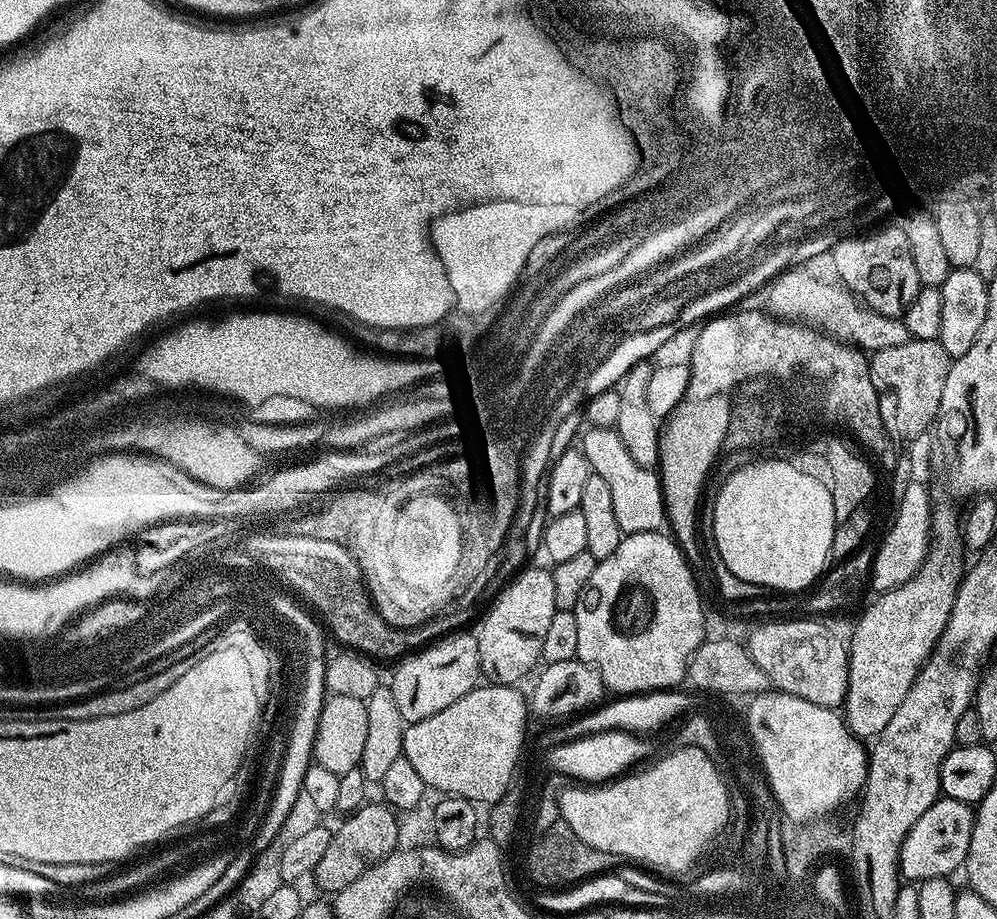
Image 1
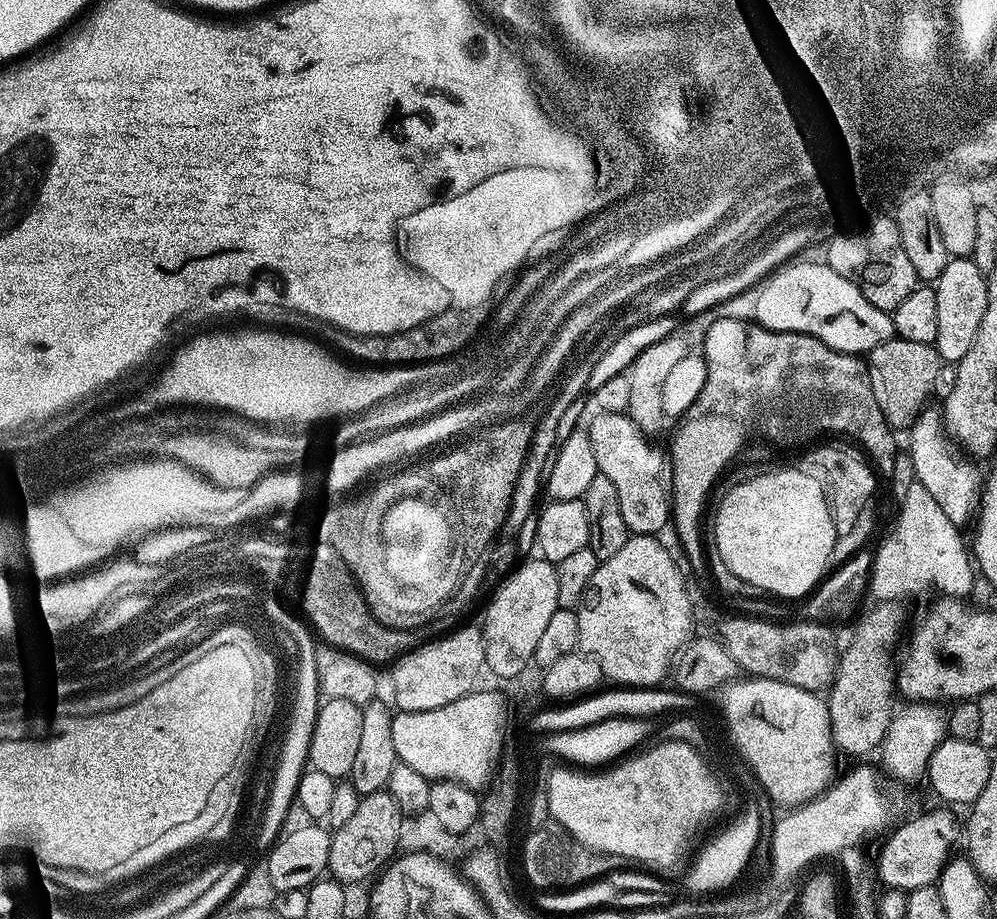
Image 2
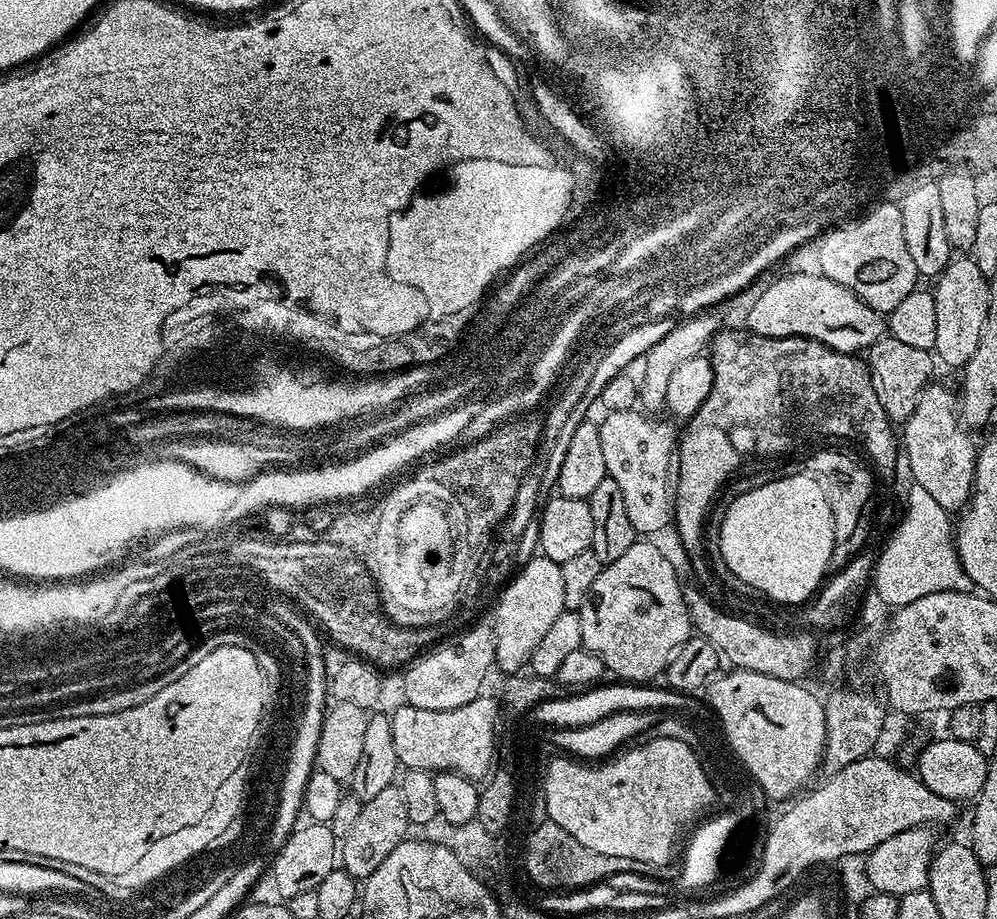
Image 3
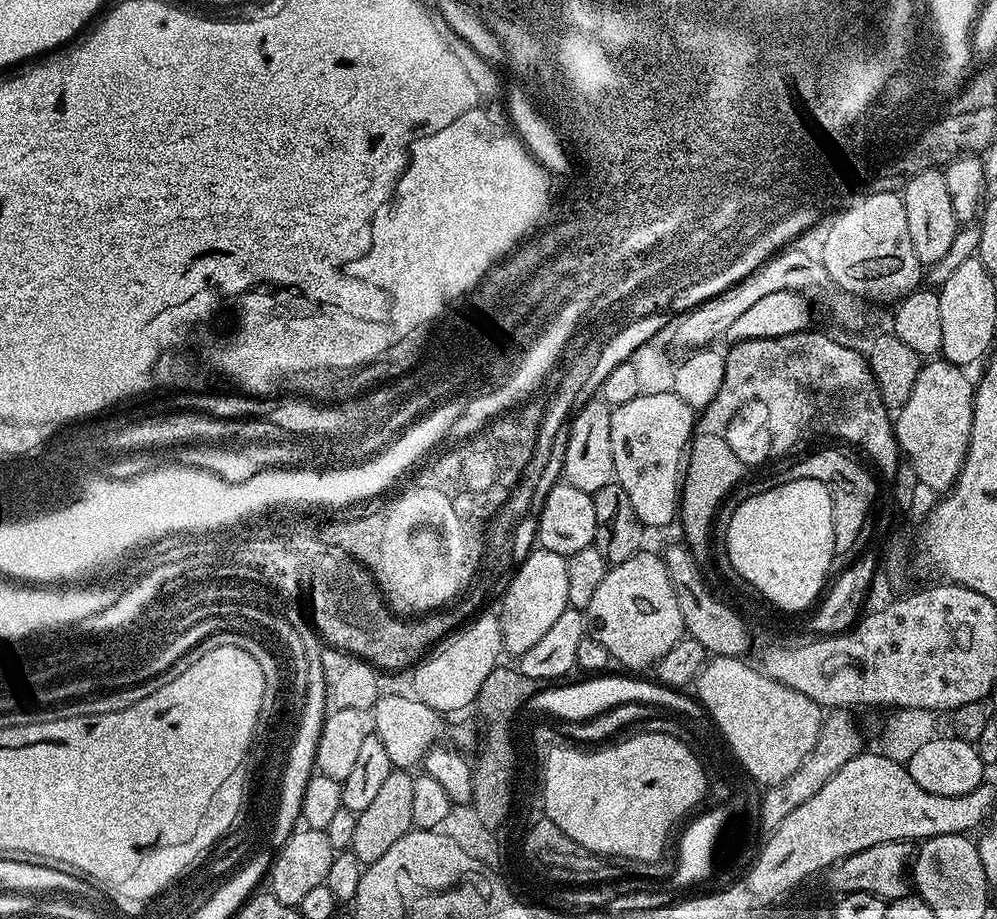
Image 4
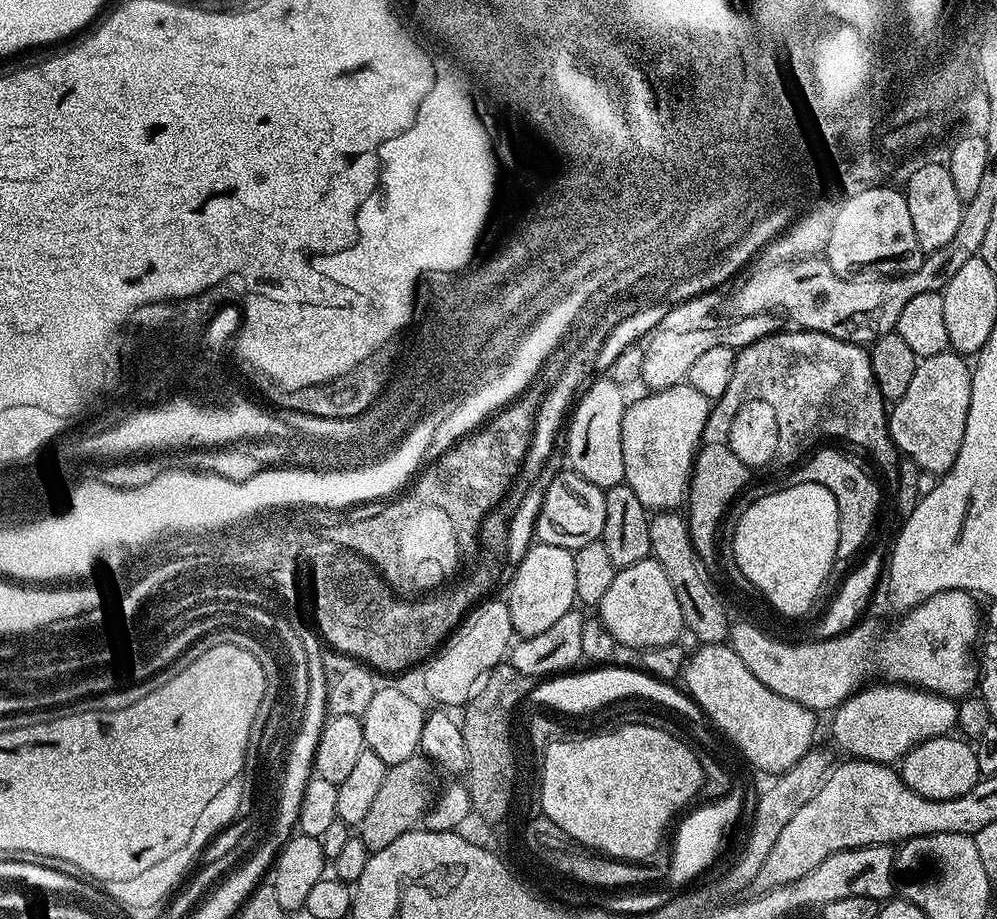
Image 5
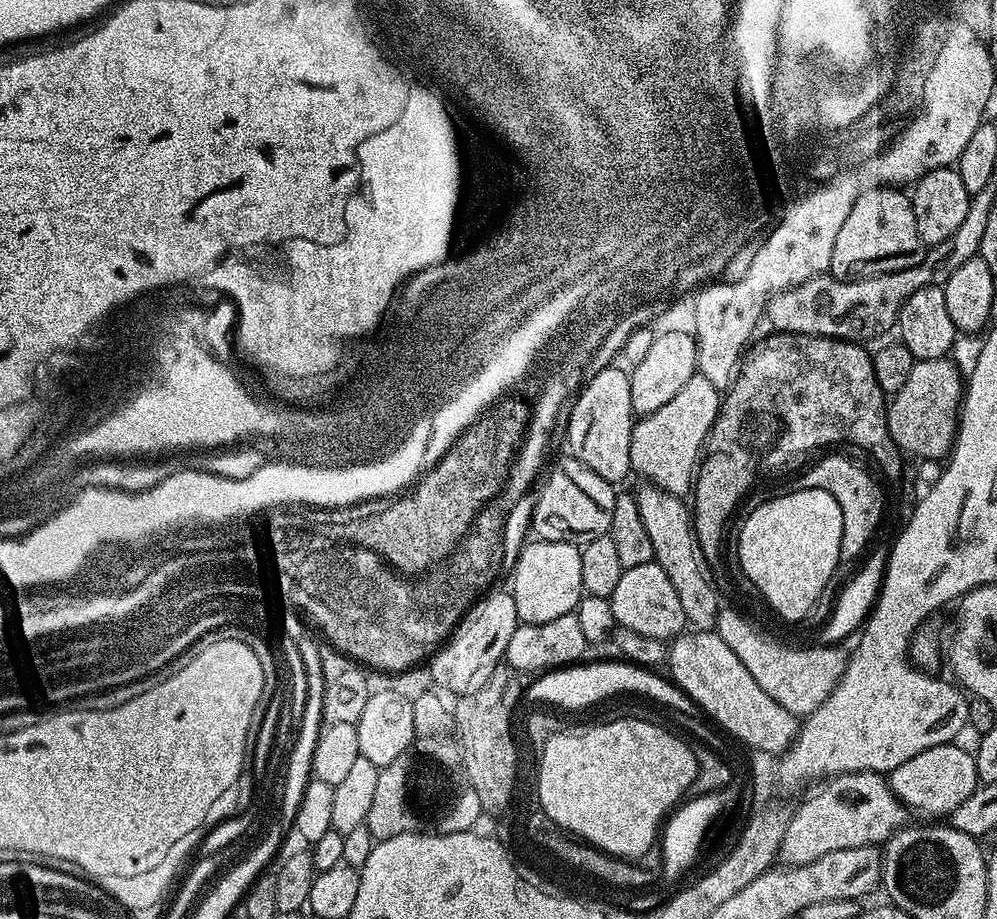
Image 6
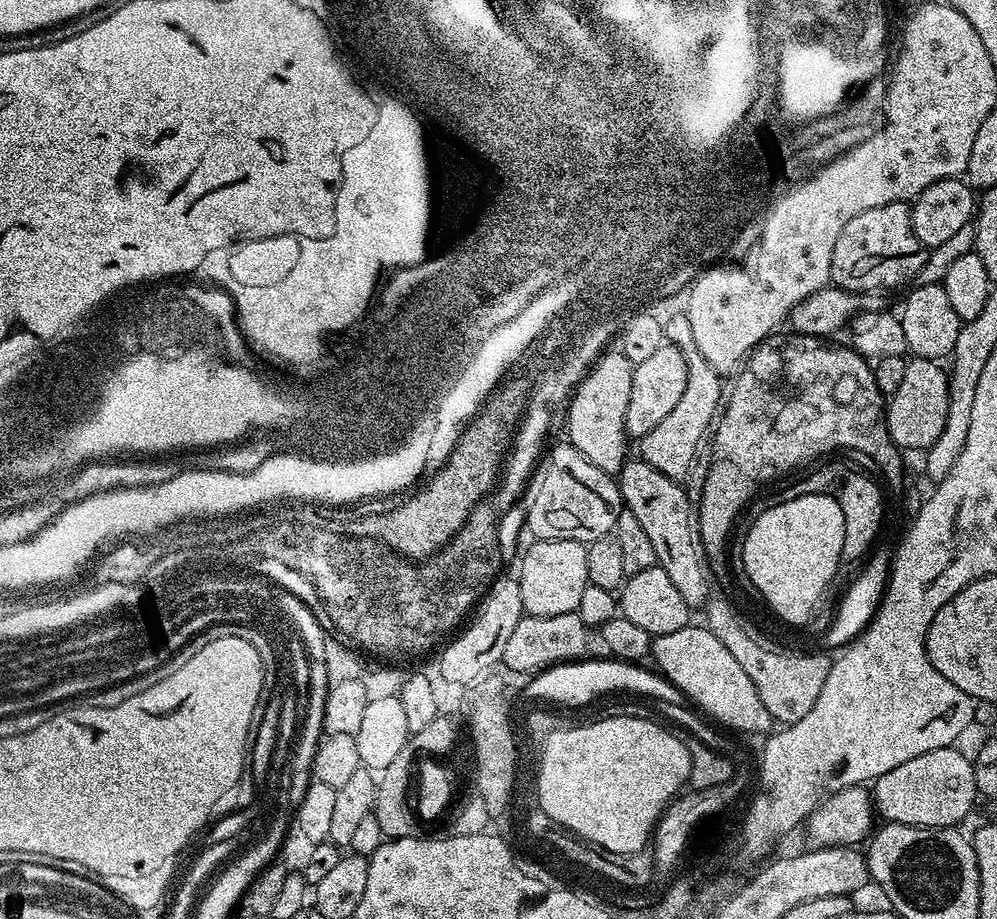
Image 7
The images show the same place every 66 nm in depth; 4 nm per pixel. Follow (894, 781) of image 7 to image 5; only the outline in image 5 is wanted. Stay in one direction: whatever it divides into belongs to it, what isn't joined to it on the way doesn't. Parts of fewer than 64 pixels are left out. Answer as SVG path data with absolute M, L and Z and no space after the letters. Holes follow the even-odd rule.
M956 734L931 736L928 740L923 740L899 761L898 771L910 790L931 800L958 798L981 779L975 747Z

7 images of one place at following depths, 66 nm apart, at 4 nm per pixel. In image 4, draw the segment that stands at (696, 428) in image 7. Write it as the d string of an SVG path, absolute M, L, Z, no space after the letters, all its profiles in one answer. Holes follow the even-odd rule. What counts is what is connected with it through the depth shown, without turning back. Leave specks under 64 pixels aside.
M671 390L639 394L624 405L613 407L610 411L610 454L614 458L612 471L615 483L626 490L634 514L638 514L645 529L664 528L675 521L680 507L682 487L682 465L686 460L686 449L693 437L694 409L686 406Z

